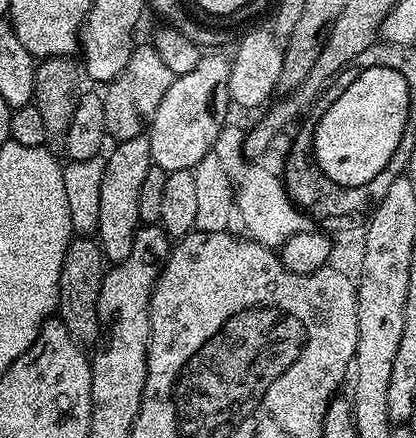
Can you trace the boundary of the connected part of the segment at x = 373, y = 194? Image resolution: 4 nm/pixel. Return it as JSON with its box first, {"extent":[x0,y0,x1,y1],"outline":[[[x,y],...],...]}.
{"extent":[281,119,391,218],"outline":[[[304,119],[298,125],[298,132],[291,144],[287,160],[285,162],[285,172],[282,171],[281,177],[286,188],[286,192],[294,205],[303,212],[312,217],[319,218],[337,218],[339,216],[347,216],[349,214],[362,215],[366,213],[365,204],[375,207],[384,200],[386,191],[391,187],[390,184],[383,184],[383,180],[379,180],[377,175],[365,184],[359,187],[351,187],[351,202],[345,202],[345,194],[337,192],[333,186],[323,186],[321,180],[315,174],[317,163],[314,160],[314,144],[315,144],[315,128],[316,119]]]}

